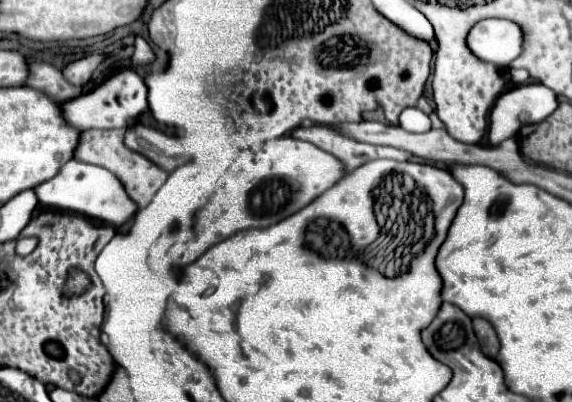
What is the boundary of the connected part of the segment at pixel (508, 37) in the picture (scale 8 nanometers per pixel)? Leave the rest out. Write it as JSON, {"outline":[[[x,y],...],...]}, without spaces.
{"outline":[[[484,19],[476,23],[468,35],[470,51],[488,63],[508,67],[522,53],[522,27],[508,19]]]}

